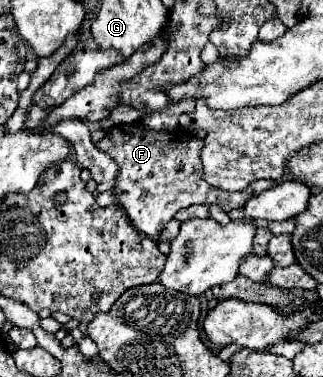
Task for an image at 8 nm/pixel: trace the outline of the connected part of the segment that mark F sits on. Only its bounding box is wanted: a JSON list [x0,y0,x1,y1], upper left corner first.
[95,122,237,238]

